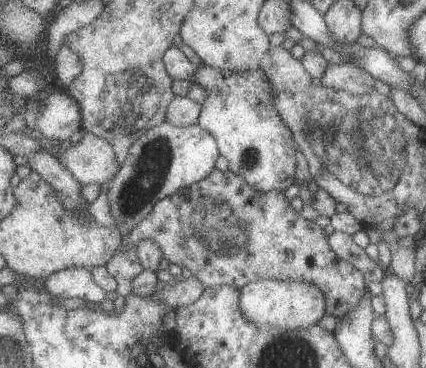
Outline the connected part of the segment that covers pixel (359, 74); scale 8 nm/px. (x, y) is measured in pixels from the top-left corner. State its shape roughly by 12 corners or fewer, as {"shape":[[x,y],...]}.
{"shape":[[328,63],[321,84],[370,93],[375,79],[361,65]]}

